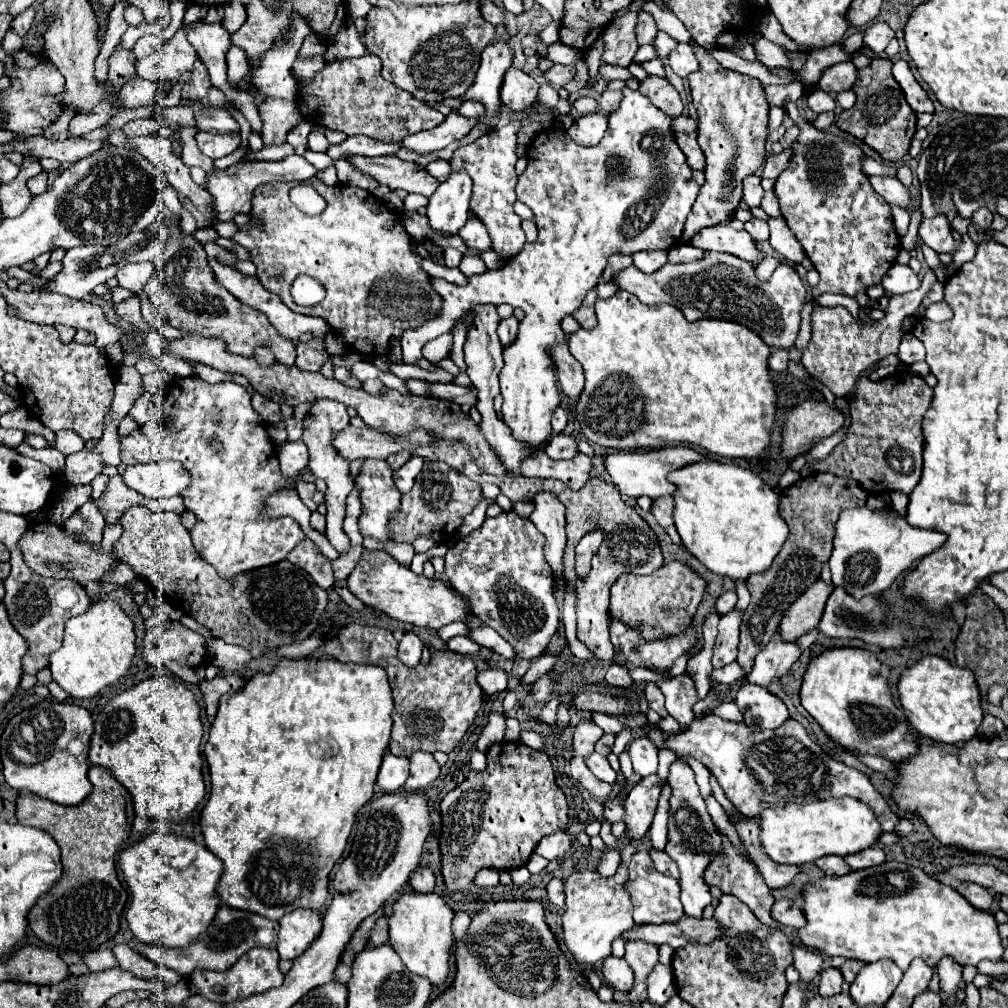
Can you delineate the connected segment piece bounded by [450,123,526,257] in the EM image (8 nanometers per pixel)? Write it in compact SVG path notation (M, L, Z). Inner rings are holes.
M526 123L504 125L492 131L490 135L476 139L474 143L466 147L458 147L450 159L452 171L464 169L472 177L474 187L472 187L472 199L470 199L470 213L486 225L488 235L492 237L492 249L502 257L518 255L526 243L524 231L520 227L520 217L514 213L514 201L516 201L514 187L518 181L518 175L514 171L514 163L518 159L516 157L516 133L522 125Z

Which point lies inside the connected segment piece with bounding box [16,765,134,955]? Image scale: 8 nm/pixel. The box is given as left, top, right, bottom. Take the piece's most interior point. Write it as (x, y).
(82, 911)

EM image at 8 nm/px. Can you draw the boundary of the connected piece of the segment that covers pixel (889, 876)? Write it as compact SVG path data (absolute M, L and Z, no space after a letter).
M886 861L878 867L850 871L842 877L826 875L818 881L804 883L802 897L806 925L798 929L800 943L812 951L820 951L830 957L840 955L844 959L860 959L864 963L872 963L886 957L892 959L902 971L906 971L914 957L920 957L930 967L934 967L944 955L952 957L960 965L978 965L978 961L982 959L1000 961L1004 953L1004 945L998 935L998 925L992 913L974 909L952 887L928 877L922 869L908 867L904 863Z

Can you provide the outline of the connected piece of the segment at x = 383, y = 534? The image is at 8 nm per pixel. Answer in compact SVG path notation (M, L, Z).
M364 459L358 485L362 497L362 535L388 541L390 515L400 507L400 493L394 487L390 465L380 459Z

